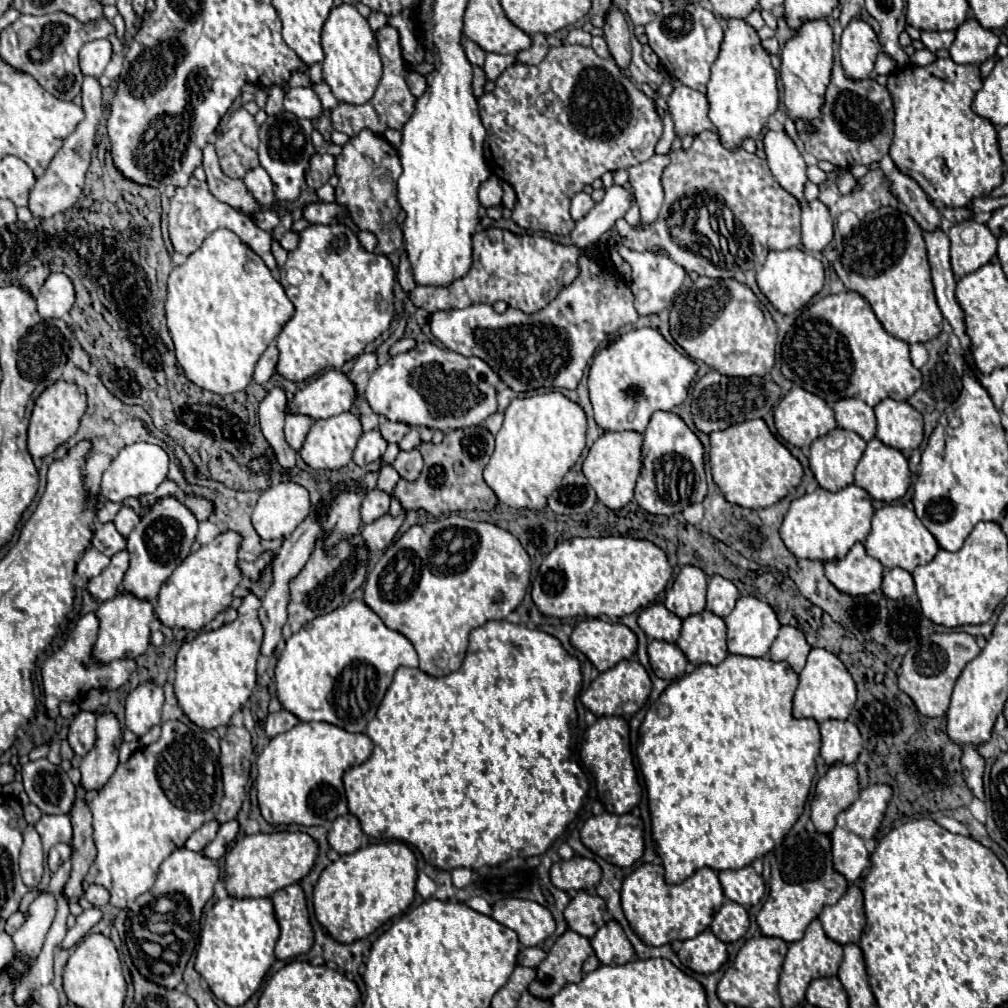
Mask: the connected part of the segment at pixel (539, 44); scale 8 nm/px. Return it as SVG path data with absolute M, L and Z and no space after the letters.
M533 34L531 38L533 38L531 48L521 50L521 52L517 54L517 62L523 62L523 64L539 64L539 62L545 58L545 54L547 54L547 50L549 50L547 38L545 38L543 34Z

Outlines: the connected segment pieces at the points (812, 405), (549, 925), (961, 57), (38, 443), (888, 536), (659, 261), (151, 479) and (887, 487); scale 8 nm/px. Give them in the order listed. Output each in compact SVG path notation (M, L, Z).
M801 386L791 388L775 406L775 426L793 446L805 446L837 428L833 408Z
M507 898L493 904L493 918L519 934L523 946L539 946L555 932L551 912L531 900Z
M969 18L955 30L949 54L957 64L983 64L995 56L997 46L999 36L983 28L975 18Z
M57 380L51 386L47 386L39 398L35 400L33 406L33 414L29 420L29 452L31 456L43 458L47 454L51 454L57 446L61 446L63 442L67 442L79 428L81 416L85 414L85 394L79 392L75 382L65 382L65 380Z
M891 504L891 506L883 506L875 512L873 528L865 540L865 550L873 558L877 558L887 570L899 566L903 570L913 572L919 564L927 564L933 560L933 556L939 550L939 544L913 510L909 510L907 506Z
M625 246L619 248L619 254L631 264L633 268L633 274L631 274L631 292L635 296L635 310L639 316L647 316L647 314L657 314L661 312L663 308L671 306L675 294L679 292L687 272L683 266L675 264L669 256L665 254L659 254L659 252L653 252L653 250L645 250L645 252L633 252L633 250L627 250Z
M137 442L131 446L125 446L113 464L105 470L103 480L101 480L101 490L99 494L111 502L123 502L127 496L141 496L141 494L151 494L157 490L157 486L167 478L169 472L169 456L167 452L149 442Z
M873 438L867 442L867 450L857 464L855 484L865 488L875 500L893 502L907 492L909 476L907 458L897 448Z

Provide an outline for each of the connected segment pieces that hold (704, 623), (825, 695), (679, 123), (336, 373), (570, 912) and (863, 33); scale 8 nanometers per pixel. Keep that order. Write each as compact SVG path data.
M709 610L687 616L677 646L693 664L721 664L727 656L727 628L723 618Z
M813 648L809 652L805 668L799 674L799 688L793 700L793 716L795 718L815 718L817 722L823 722L829 718L845 720L849 712L853 710L855 700L857 700L855 680L851 678L845 664L833 652L823 650L823 648Z
M675 84L675 90L669 96L669 110L675 122L675 132L679 136L695 136L703 130L715 130L707 116L709 102L703 92L697 92L683 84Z
M327 370L325 374L309 382L303 390L299 390L287 410L301 412L319 420L351 410L355 400L357 390L349 380L349 374L341 370Z
M579 890L563 914L571 930L579 932L585 938L593 938L595 932L605 924L603 912L605 912L605 900L601 896Z
M853 18L849 26L843 30L839 44L839 56L845 74L853 80L869 78L879 50L881 44L873 28L865 20Z

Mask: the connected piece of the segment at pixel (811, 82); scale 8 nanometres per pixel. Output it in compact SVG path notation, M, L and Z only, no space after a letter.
M805 20L781 50L781 80L785 86L785 106L791 120L813 120L823 106L823 94L833 66L833 30L827 20Z

